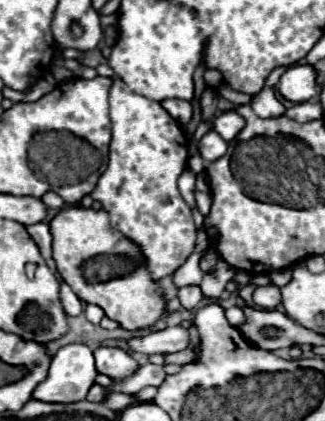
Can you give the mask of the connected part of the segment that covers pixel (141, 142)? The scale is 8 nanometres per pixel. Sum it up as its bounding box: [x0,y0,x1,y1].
[91,78,195,282]

